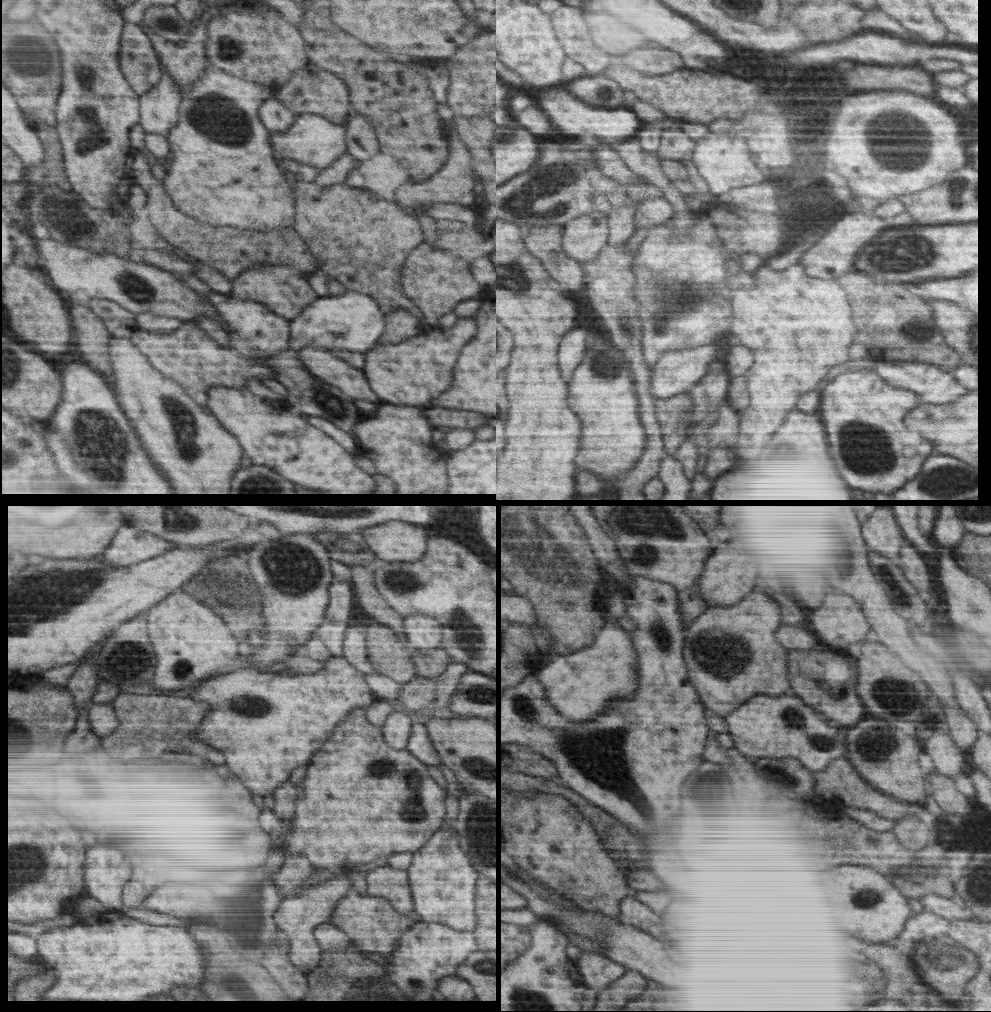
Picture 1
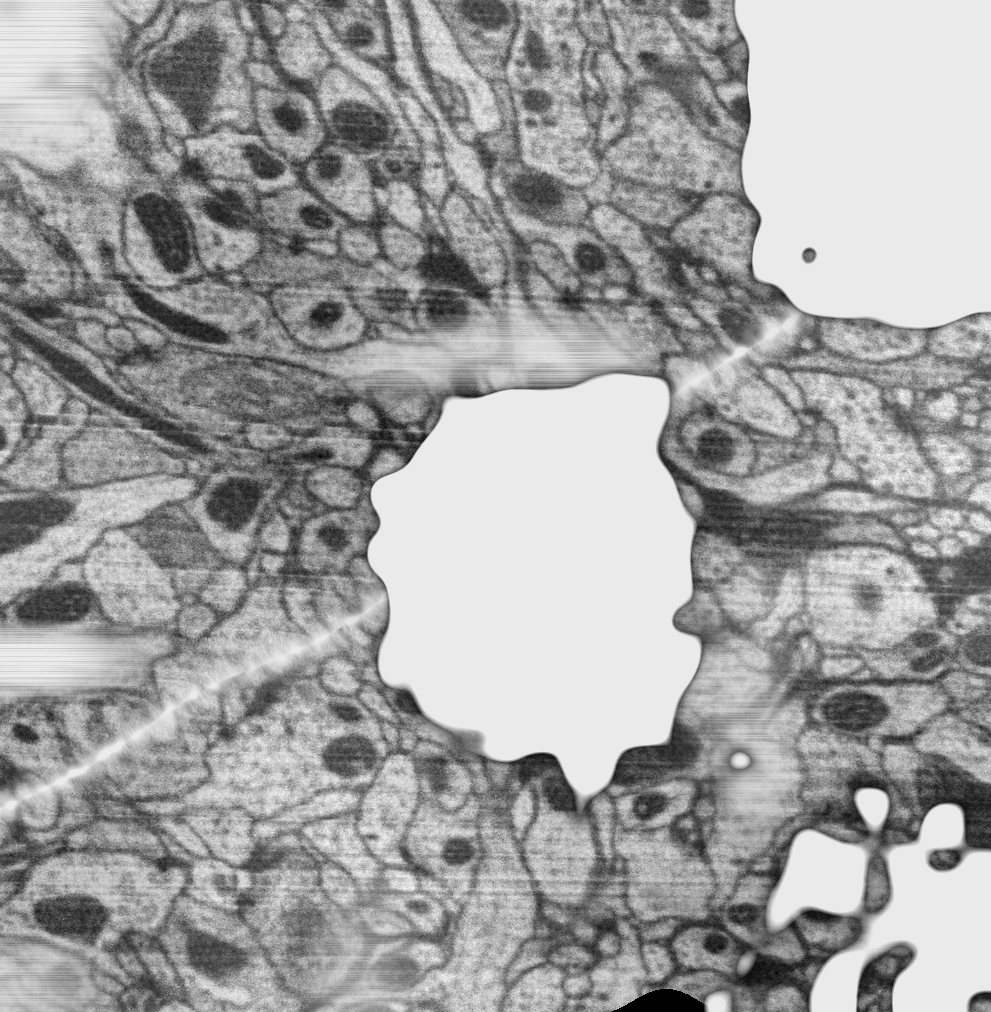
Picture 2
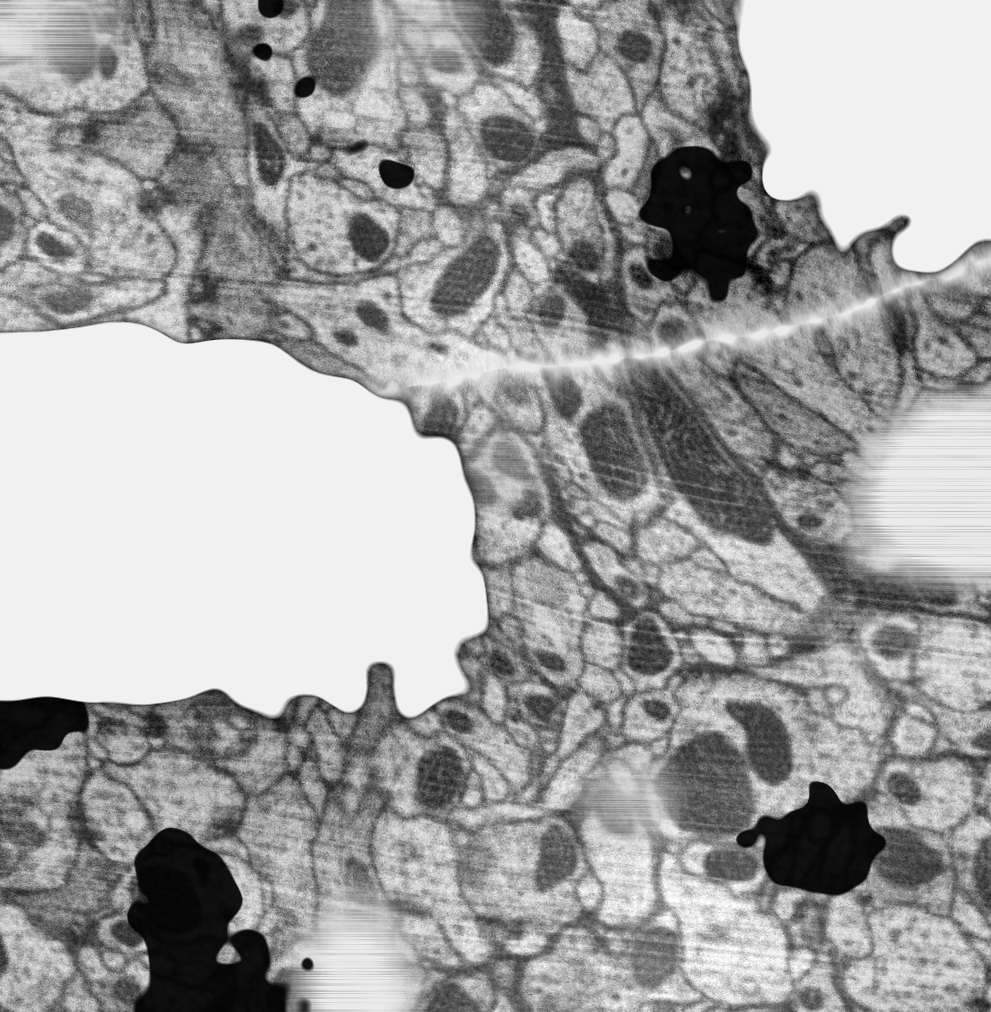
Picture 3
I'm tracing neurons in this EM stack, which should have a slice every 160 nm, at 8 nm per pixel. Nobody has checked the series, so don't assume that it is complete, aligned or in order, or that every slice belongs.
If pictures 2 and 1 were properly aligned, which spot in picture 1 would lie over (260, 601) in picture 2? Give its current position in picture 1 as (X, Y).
(325, 655)

